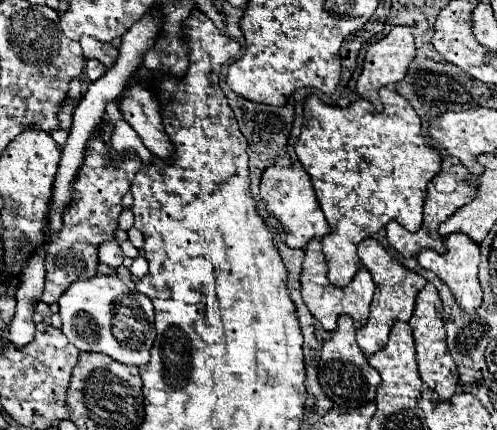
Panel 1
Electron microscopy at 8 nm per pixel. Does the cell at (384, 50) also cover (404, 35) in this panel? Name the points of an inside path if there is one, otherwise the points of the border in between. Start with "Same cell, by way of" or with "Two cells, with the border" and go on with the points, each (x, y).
Same cell, by way of (396, 44)

